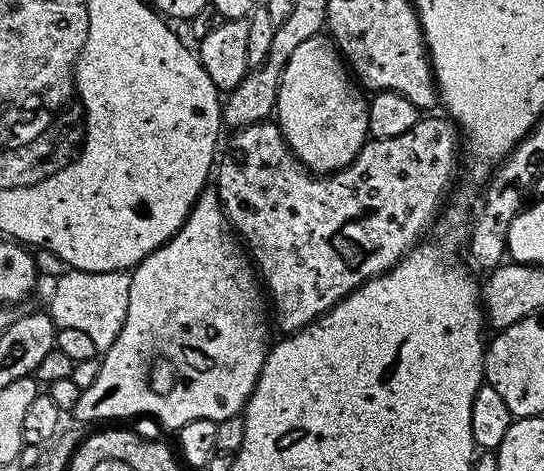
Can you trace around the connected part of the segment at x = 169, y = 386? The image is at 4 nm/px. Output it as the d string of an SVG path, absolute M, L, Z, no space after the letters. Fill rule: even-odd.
M214 189L203 190L197 197L197 201L191 206L191 212L187 214L187 219L181 225L179 232L168 243L161 245L153 253L149 253L149 257L140 261L130 274L128 312L125 313L124 324L121 325L120 333L113 341L112 347L102 352L99 359L97 381L93 381L93 385L89 385L89 389L79 392L79 400L73 412L74 418L79 418L78 422L86 425L85 423L95 423L98 419L127 421L123 419L129 418L130 415L152 415L153 418L160 419L165 426L178 429L184 427L189 421L208 419L217 424L225 417L240 414L246 407L247 398L253 393L263 363L267 360L269 350L267 319L269 323L269 311L265 306L265 291L261 286L256 268L253 266L253 260L245 250L239 236L235 234L235 228L227 219L219 200L218 191Z

